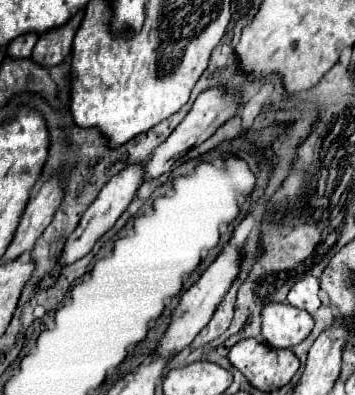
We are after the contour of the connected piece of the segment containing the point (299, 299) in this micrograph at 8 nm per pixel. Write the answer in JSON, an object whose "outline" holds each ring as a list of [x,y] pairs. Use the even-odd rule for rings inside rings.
{"outline":[[[305,276],[297,284],[293,284],[293,288],[287,294],[287,302],[295,308],[303,308],[309,314],[313,314],[321,306],[319,280],[313,278],[313,276]]]}

